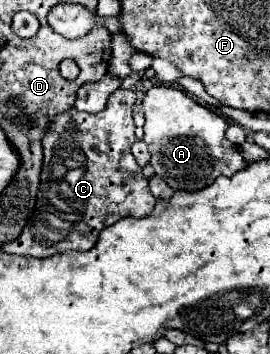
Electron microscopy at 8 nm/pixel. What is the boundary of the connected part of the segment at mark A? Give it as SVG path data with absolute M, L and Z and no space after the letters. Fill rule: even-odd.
M168 84L152 86L144 98L142 98L142 110L146 116L144 124L144 142L150 148L150 164L154 168L154 174L158 174L172 190L184 190L184 192L198 192L206 186L210 186L218 176L232 176L246 168L246 162L240 154L240 150L226 138L226 120L218 114L214 114L210 108L200 106L194 102L186 92L180 88L170 88Z

